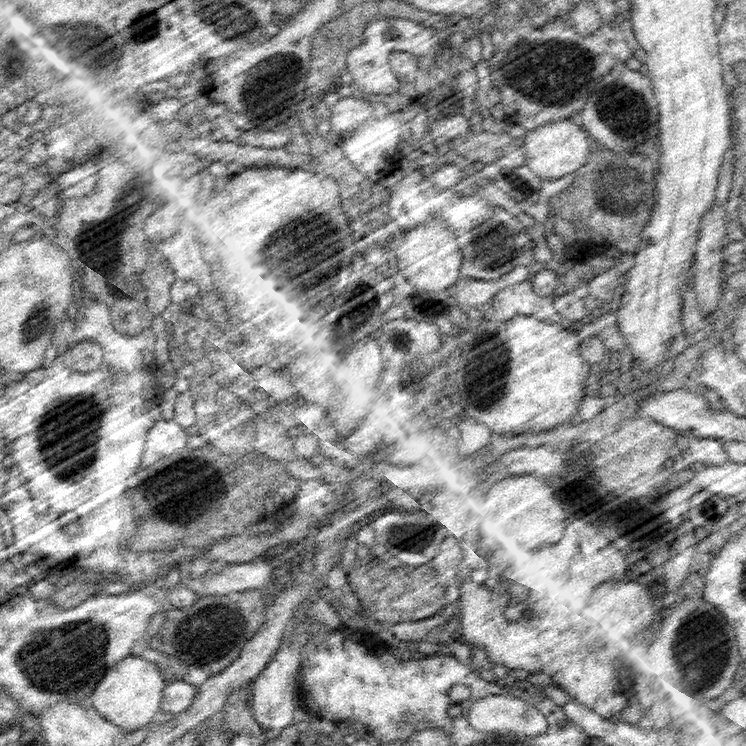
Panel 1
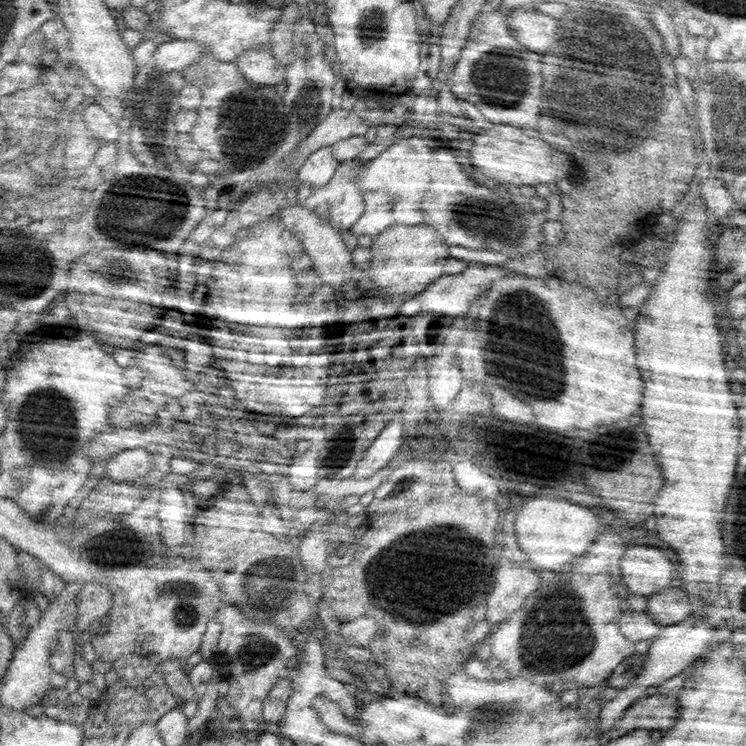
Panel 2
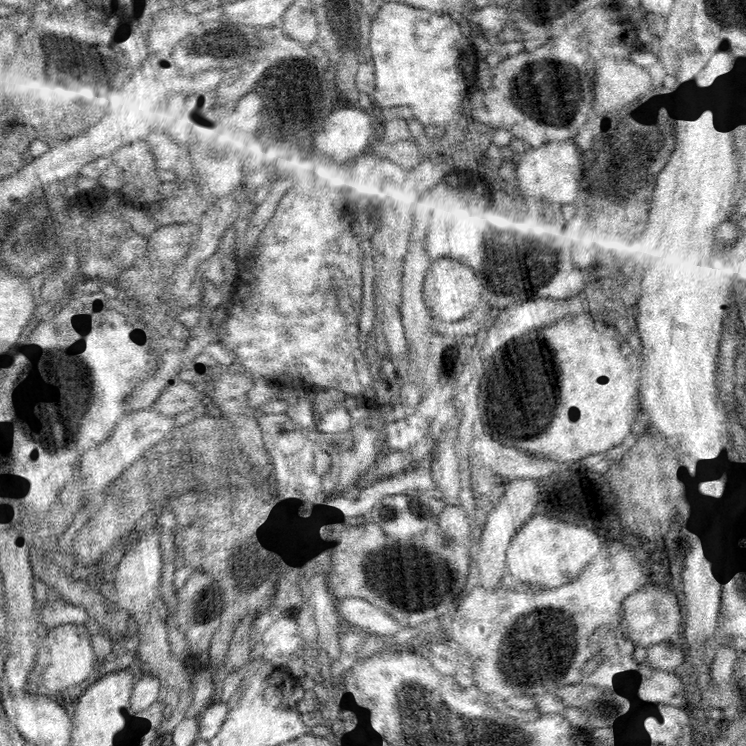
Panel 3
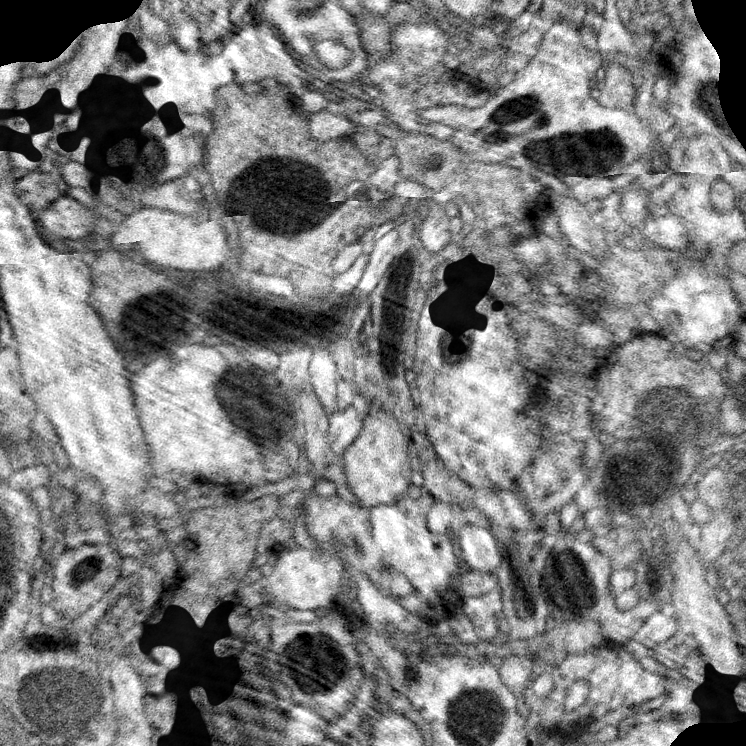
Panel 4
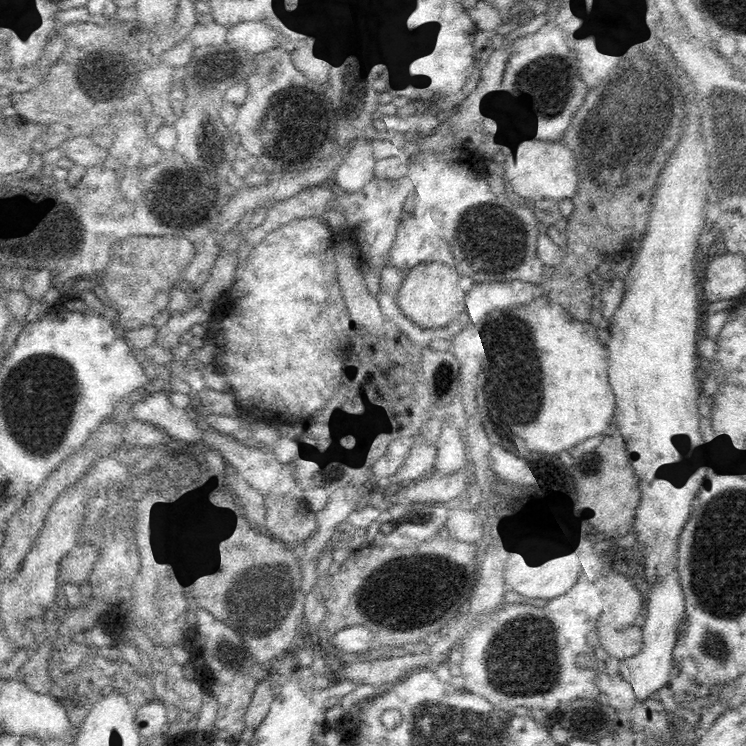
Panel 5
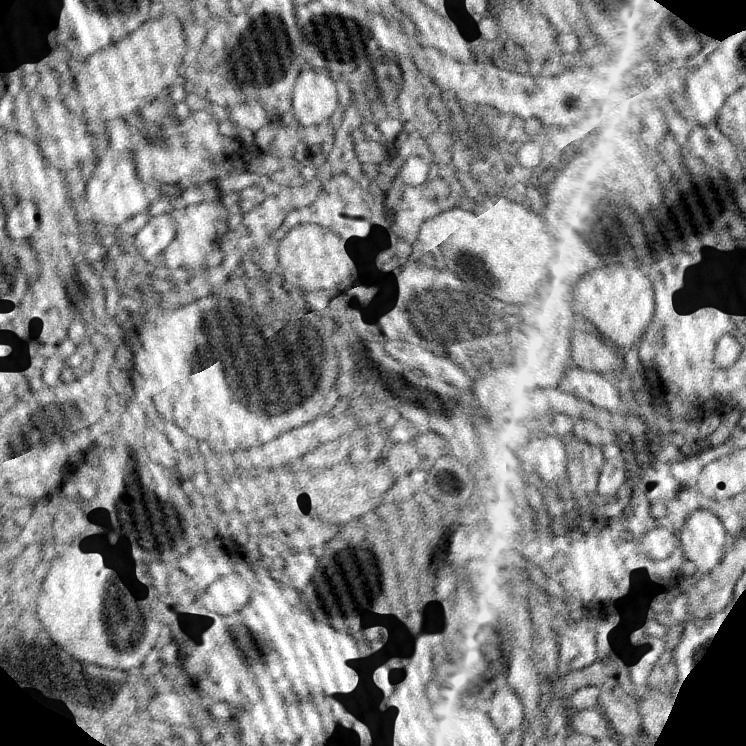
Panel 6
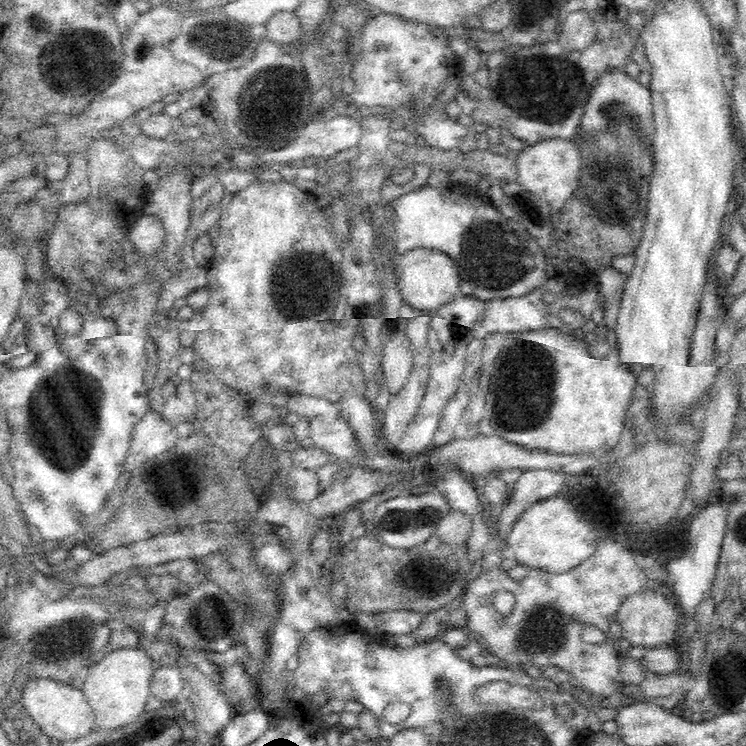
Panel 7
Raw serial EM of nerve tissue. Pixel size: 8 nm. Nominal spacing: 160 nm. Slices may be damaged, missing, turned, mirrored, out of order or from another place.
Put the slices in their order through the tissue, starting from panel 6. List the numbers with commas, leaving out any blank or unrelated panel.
6, 1, 7, 3, 5, 2, 4

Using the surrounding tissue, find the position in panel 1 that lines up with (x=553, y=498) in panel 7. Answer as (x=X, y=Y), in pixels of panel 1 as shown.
(x=519, y=484)

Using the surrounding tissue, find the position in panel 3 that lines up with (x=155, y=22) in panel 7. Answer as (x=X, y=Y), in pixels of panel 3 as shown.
(x=165, y=26)

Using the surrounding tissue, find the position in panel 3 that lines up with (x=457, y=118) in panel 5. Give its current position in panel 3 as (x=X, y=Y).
(x=454, y=131)

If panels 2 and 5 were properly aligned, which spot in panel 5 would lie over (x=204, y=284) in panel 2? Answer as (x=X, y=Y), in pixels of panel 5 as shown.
(x=232, y=281)

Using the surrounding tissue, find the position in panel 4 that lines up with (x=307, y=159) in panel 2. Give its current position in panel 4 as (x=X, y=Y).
(x=503, y=570)

